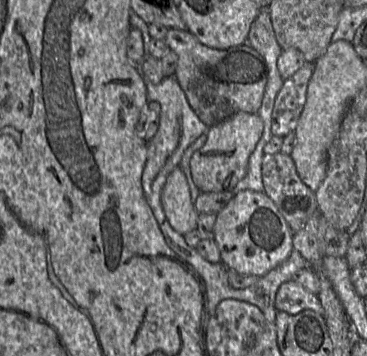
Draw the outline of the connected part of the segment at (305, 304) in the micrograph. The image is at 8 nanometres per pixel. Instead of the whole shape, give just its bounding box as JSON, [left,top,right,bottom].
[275,281,324,317]

